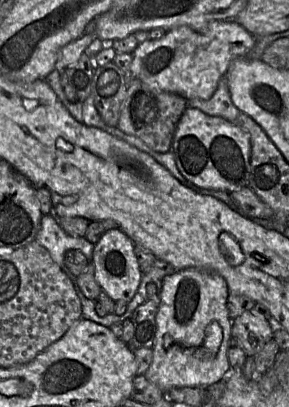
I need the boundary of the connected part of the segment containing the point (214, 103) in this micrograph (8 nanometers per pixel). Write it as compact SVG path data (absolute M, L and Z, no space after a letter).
M225 75L220 79L218 87L210 99L193 98L187 101L190 107L197 108L211 116L222 117L232 123L236 122L241 113L233 104Z

